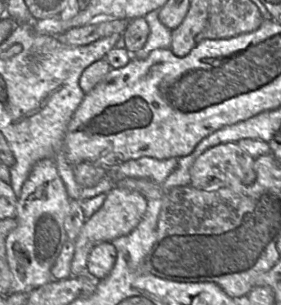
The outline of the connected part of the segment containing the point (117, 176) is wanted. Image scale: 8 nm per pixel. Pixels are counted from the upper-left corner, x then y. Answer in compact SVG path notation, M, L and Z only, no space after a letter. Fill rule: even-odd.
M142 157L121 163L115 166L115 171L108 170L108 172L115 184L124 178L144 178L162 185L167 177L176 169L178 160L175 157L168 159Z

